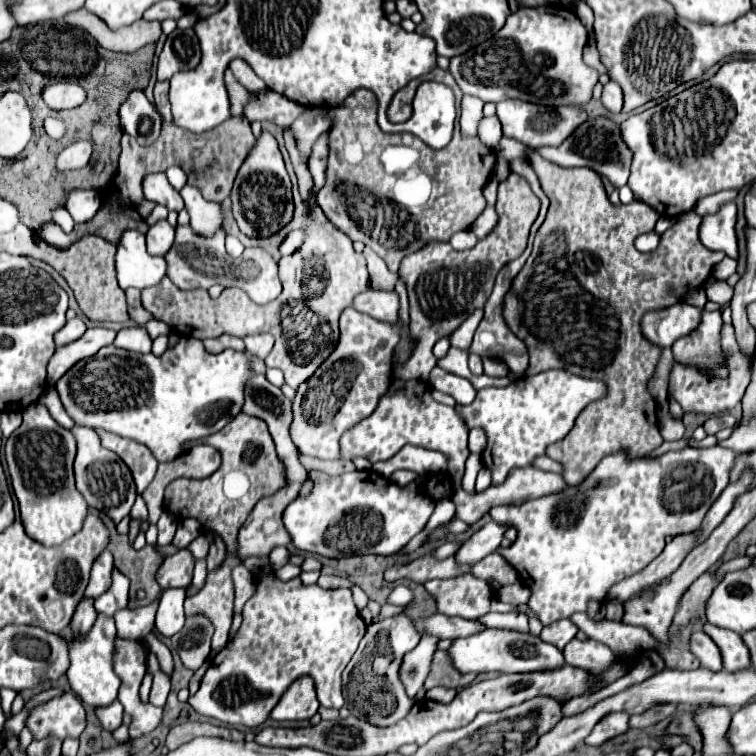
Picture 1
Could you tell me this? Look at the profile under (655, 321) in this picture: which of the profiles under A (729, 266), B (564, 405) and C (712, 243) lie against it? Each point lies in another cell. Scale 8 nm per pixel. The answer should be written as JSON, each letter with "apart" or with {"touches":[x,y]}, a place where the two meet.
{"A":"apart","B":"apart","C":"apart"}

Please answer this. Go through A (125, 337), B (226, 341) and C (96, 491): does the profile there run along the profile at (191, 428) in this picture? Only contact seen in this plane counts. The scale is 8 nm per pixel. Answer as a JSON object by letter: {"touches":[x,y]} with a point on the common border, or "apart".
{"A":{"touches":[130,351]},"B":{"touches":[220,351]},"C":{"touches":[86,426]}}

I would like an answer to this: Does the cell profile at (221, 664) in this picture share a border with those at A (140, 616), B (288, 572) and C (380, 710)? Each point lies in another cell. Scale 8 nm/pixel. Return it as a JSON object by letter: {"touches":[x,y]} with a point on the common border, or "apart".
{"A":"apart","B":{"touches":[281,580]},"C":{"touches":[347,666]}}

